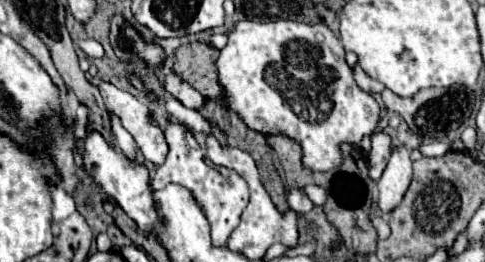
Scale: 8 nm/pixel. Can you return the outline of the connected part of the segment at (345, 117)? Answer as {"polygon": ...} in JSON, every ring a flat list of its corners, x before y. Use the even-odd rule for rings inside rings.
{"polygon":[[239,21,235,29,229,31,229,41,217,59,219,83,225,91,229,109,235,111,249,129,263,135,281,133,295,139,303,147,305,167,309,167,311,171,327,171,341,163,341,143,347,141,357,145,361,137,369,135,381,119,379,103,373,95,357,87,353,79,353,69,343,61,343,55,345,49,341,41,325,23,307,25,299,21],[289,43,293,43,293,57,289,57,287,53]]}

